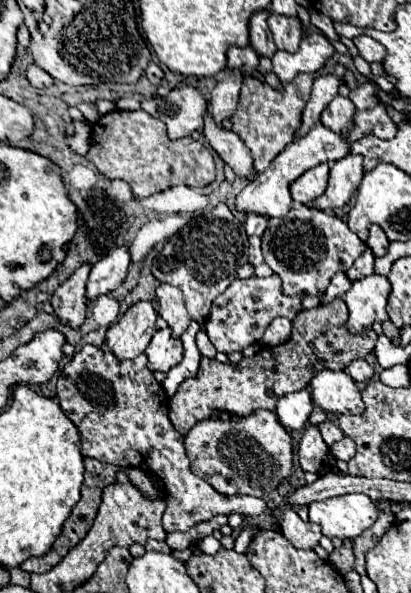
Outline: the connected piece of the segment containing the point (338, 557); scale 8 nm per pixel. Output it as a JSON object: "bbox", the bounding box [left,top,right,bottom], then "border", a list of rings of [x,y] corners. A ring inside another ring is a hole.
{"bbox":[329,540,355,576],"border":[[[345,540],[345,542],[343,542],[343,548],[333,550],[333,552],[329,554],[329,564],[331,564],[341,576],[345,576],[349,570],[353,570],[353,562],[355,562],[355,558],[353,558],[351,540]]]}

